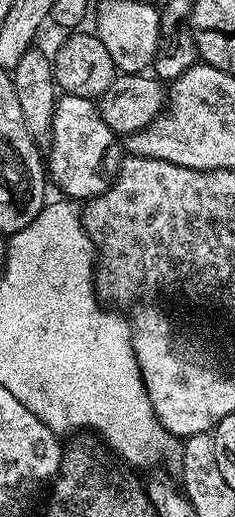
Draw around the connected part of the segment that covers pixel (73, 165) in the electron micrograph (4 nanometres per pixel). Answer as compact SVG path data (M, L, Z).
M65 93L59 94L54 104L52 133L48 144L49 182L53 186L55 183L66 194L63 196L74 201L85 201L104 193L108 186L108 175L106 179L102 166L106 163L110 142L115 142L115 139L114 132L98 112L95 100Z

